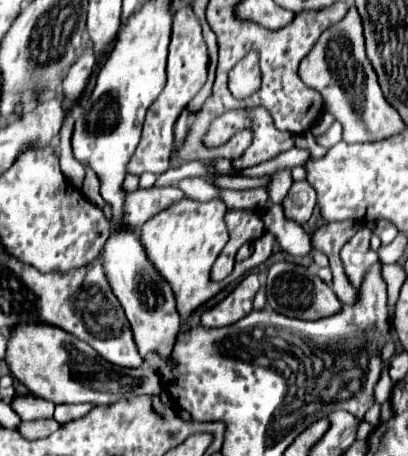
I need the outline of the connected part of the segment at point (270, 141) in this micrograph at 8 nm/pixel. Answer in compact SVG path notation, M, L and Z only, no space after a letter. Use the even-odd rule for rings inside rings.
M262 106L251 110L230 110L230 112L224 112L222 116L218 116L218 118L212 122L210 130L208 130L206 136L204 136L204 144L206 144L206 146L220 146L220 144L224 144L228 138L232 138L236 132L244 129L250 129L253 132L253 139L250 146L246 148L246 152L242 154L242 158L238 158L238 160L232 162L234 172L242 172L244 168L252 168L252 166L256 166L256 164L260 164L260 162L266 162L266 160L270 160L270 158L276 158L280 152L286 152L286 150L290 150L290 148L294 146L294 136L292 136L290 132L280 132L280 130L276 130L270 113Z

